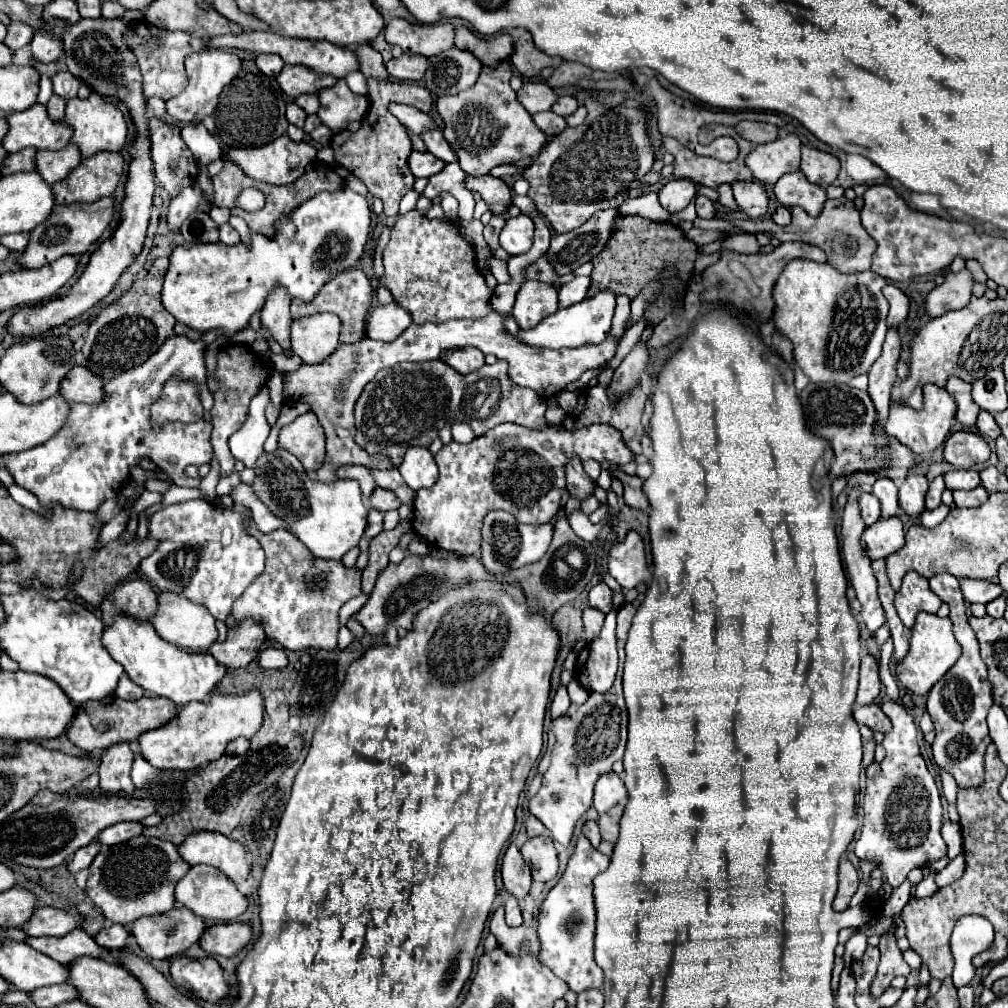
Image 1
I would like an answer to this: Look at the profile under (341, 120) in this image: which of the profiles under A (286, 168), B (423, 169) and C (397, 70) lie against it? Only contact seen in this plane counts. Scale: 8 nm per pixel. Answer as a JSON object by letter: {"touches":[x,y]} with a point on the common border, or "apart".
{"A":"apart","B":"apart","C":"apart"}

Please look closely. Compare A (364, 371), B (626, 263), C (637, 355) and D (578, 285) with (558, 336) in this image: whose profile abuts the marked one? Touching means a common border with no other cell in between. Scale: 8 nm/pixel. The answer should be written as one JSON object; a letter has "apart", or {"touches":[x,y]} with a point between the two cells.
{"A":{"touches":[559,348]},"B":{"touches":[603,290]},"C":"apart","D":{"touches":[574,303]}}

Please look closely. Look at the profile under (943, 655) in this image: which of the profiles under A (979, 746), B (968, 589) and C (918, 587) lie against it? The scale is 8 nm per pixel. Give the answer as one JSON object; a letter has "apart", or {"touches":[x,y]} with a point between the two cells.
{"A":{"touches":[956,659]},"B":"apart","C":{"touches":[918,613]}}

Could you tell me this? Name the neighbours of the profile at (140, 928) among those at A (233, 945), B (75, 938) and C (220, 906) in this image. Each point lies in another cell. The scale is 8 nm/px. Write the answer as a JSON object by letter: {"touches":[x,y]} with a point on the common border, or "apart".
{"A":{"touches":[202,935]},"B":"apart","C":{"touches":[192,911]}}

